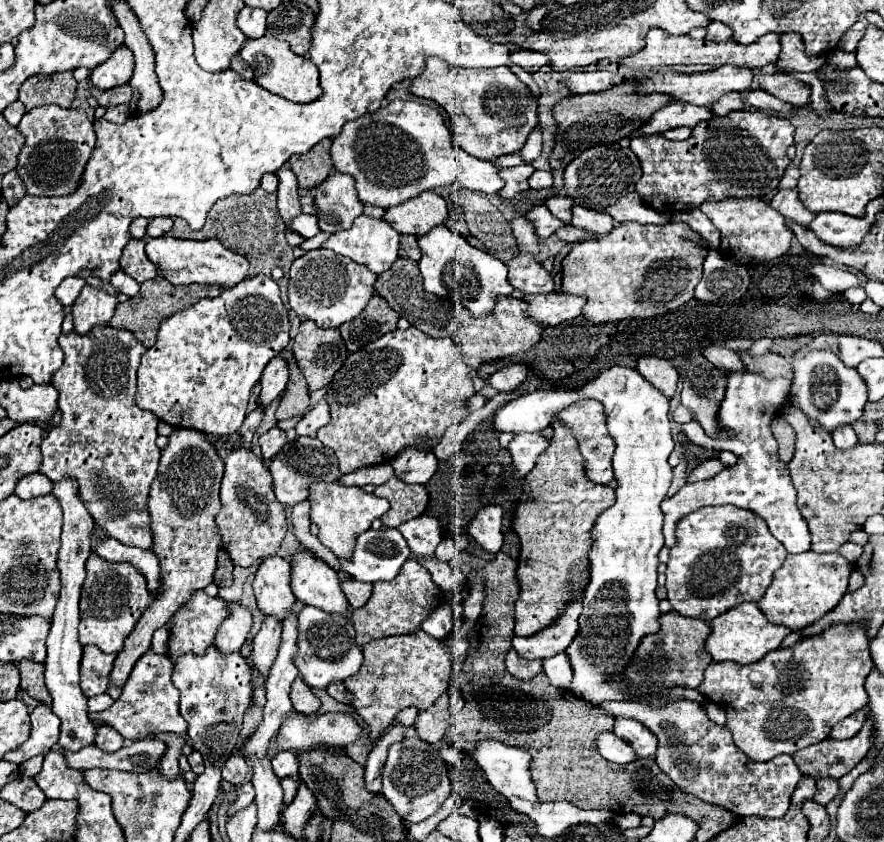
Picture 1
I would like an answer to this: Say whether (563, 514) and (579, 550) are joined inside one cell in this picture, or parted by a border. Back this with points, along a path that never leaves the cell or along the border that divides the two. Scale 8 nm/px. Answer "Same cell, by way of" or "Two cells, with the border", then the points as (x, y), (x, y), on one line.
Same cell, by way of (577, 528)

